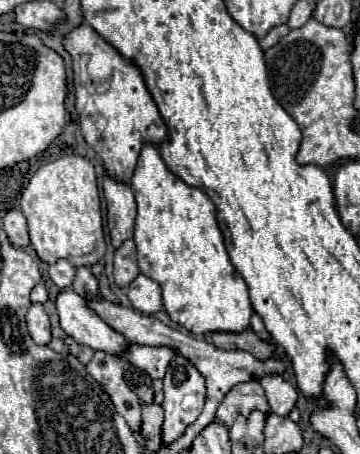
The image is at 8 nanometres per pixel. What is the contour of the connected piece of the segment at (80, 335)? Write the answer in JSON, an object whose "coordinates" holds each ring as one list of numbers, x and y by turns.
{"coordinates":[[72,288,58,294,56,308,58,316,62,318,62,330,78,344,84,344,92,350,102,350,112,356,124,354,132,346,128,338,116,334,96,312,88,310,84,298]]}

